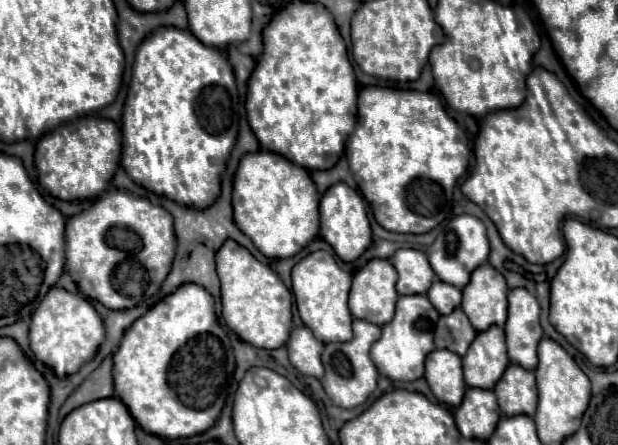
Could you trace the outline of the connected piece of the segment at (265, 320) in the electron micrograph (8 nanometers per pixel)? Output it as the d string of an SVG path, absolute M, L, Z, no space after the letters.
M225 241L217 253L217 273L221 279L221 303L223 319L231 331L235 331L245 343L259 349L279 349L291 333L291 292L279 275L259 263L245 247L235 241Z

